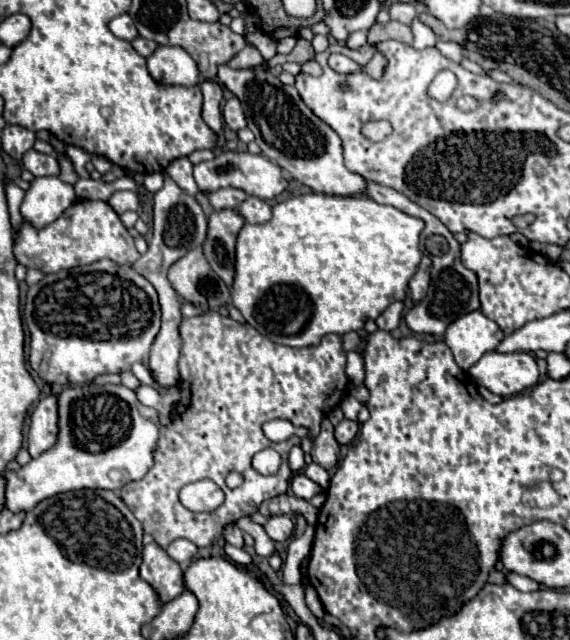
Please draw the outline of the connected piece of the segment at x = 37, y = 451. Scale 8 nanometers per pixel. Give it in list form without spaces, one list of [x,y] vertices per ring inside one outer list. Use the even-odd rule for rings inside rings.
[[[46,396],[30,414],[28,452],[32,458],[40,456],[56,442],[56,396]]]

